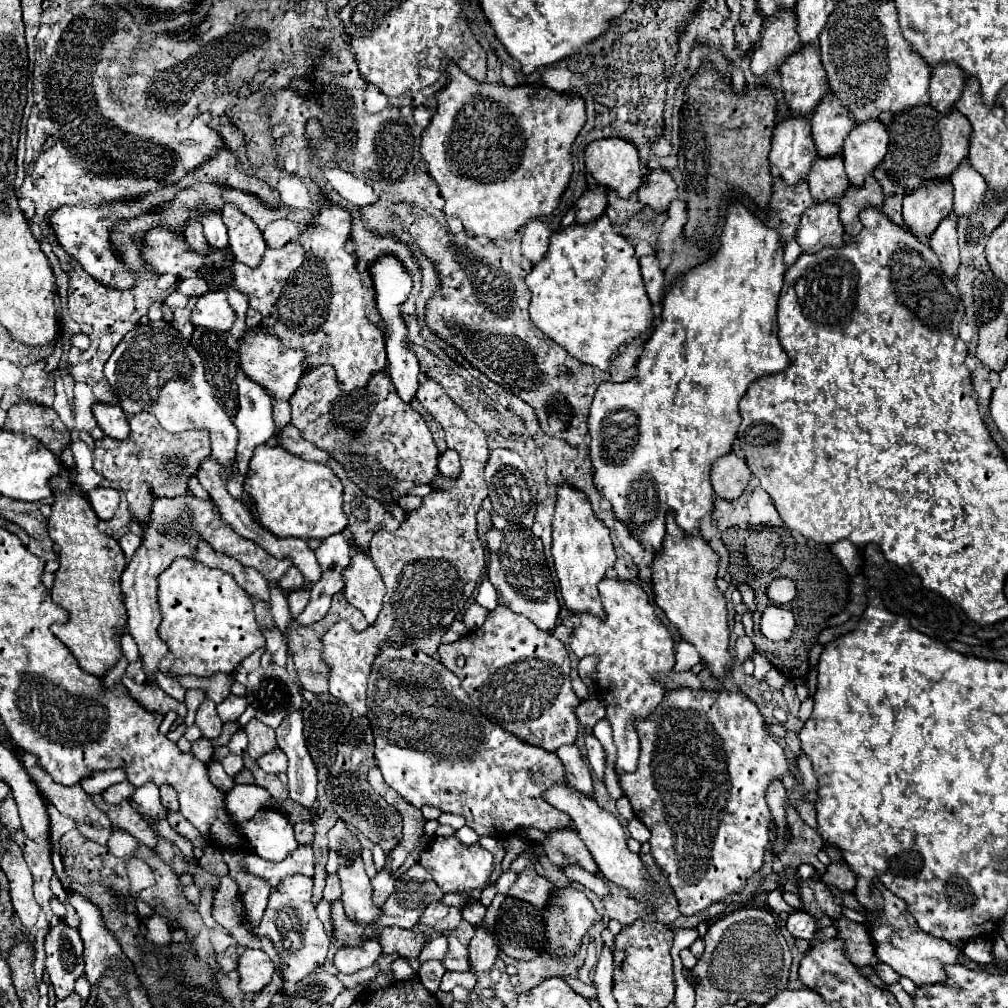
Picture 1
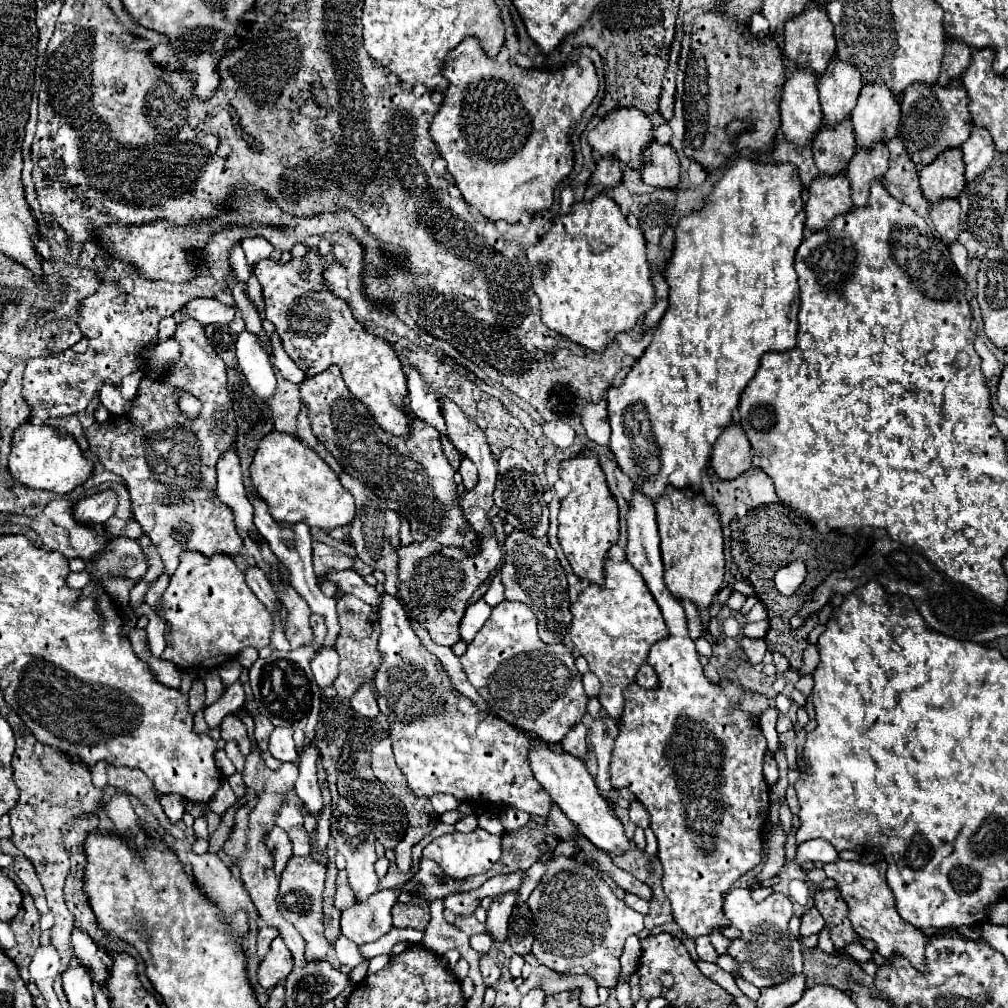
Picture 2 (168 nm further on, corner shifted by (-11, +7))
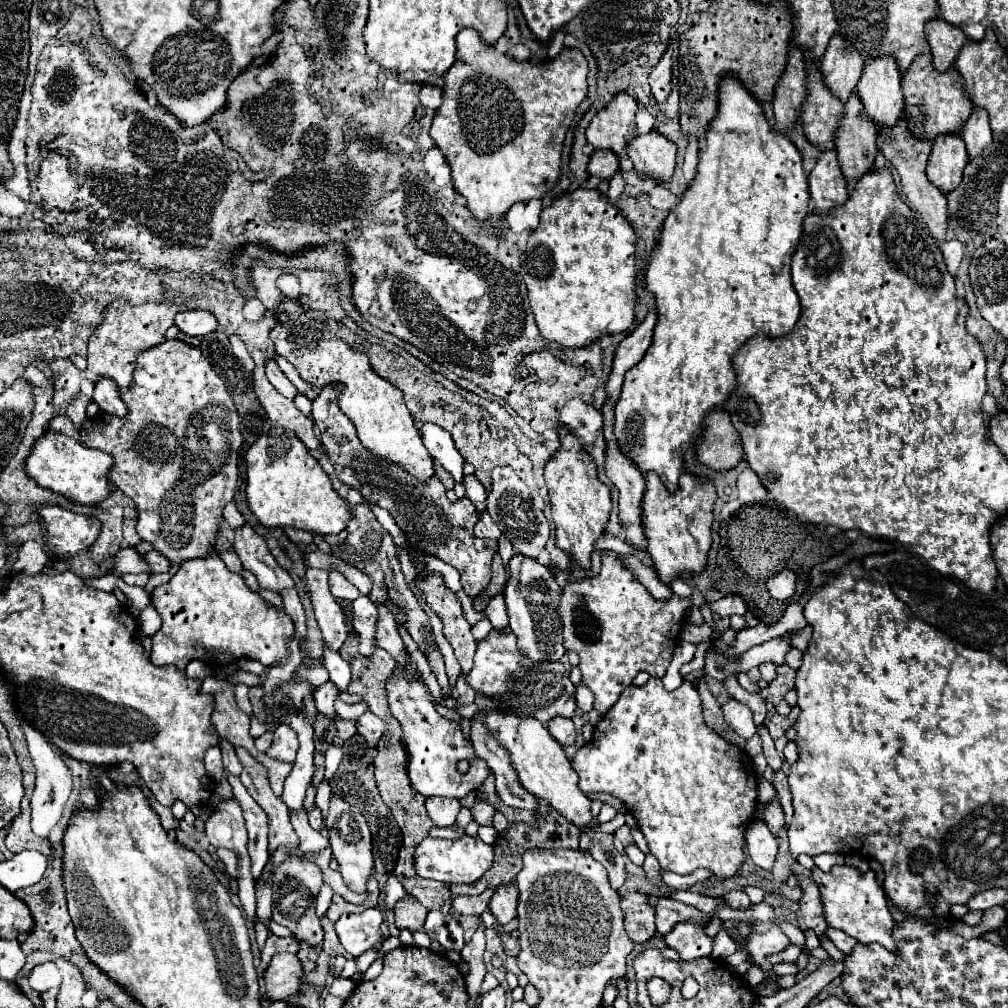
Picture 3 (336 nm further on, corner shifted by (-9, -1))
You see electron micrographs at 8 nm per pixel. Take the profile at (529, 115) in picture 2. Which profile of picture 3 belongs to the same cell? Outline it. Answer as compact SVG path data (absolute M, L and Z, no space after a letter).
M462 29L456 37L456 43L458 43L458 51L456 51L456 61L454 65L446 71L444 75L444 95L442 95L442 105L440 109L436 111L434 115L434 123L430 127L430 137L434 139L436 147L444 153L448 165L452 167L452 181L454 181L454 187L460 195L466 197L466 205L470 209L470 213L476 217L476 219L490 219L490 217L502 217L508 213L508 209L514 205L514 203L528 203L530 199L542 199L552 187L554 183L560 179L560 153L562 153L562 143L564 143L564 137L566 137L566 131L570 127L570 123L574 118L574 115L580 107L580 103L588 97L588 83L586 83L586 77L588 77L588 61L586 57L578 51L578 49L568 49L564 47L564 51L548 61L548 63L542 63L542 65L532 65L532 63L518 63L514 59L508 59L506 55L498 53L494 47L486 45L478 33L474 33L474 29Z

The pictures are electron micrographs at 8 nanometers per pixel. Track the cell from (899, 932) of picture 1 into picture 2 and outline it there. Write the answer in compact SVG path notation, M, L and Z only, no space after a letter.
M840 859L834 863L826 863L822 869L828 879L836 881L838 891L848 905L848 919L860 937L872 939L882 957L890 957L892 953L898 953L906 957L912 967L916 969L924 967L924 933L918 927L908 925L908 921L904 921L896 913L896 901L892 897L892 891L886 885L884 861L856 863L856 861Z

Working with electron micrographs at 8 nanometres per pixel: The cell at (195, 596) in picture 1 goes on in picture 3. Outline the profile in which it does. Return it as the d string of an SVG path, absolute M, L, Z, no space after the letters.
M218 555L184 561L178 567L176 575L166 585L160 585L158 589L152 591L150 605L162 617L162 626L152 635L152 655L150 655L150 661L158 667L174 665L178 669L184 669L192 659L224 667L226 663L240 657L252 657L258 659L262 665L272 665L288 655L286 639L294 635L294 625L290 617L284 611L278 611L276 607L268 607L260 595L248 589L248 585L240 575L230 573L226 569L224 561Z

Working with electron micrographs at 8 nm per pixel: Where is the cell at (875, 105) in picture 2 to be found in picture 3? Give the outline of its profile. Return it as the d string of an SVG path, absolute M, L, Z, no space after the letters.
M890 57L868 59L864 63L856 91L862 101L862 115L878 127L892 127L902 115L904 97L900 77L902 73Z

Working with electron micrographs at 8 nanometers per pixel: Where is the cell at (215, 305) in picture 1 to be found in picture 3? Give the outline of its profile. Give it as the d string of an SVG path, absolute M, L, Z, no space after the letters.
M204 309L178 311L174 323L182 333L186 333L190 337L204 337L204 335L216 331L216 327L218 327L216 317Z

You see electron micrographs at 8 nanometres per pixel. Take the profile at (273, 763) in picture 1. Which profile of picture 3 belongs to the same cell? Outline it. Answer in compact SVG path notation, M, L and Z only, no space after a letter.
M280 725L280 727L274 731L274 741L272 741L272 745L268 747L266 755L268 755L268 757L274 757L274 759L278 759L278 761L292 763L294 757L296 757L296 751L298 751L296 733L294 733L288 725Z

